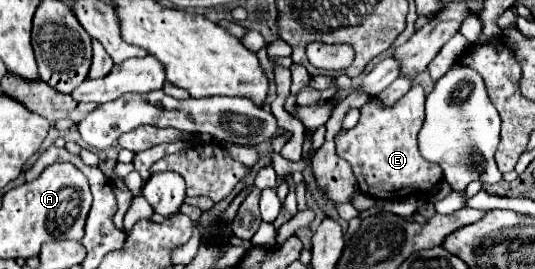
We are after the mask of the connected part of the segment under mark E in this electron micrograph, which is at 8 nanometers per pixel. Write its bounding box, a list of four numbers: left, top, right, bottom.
[336,85,442,199]

